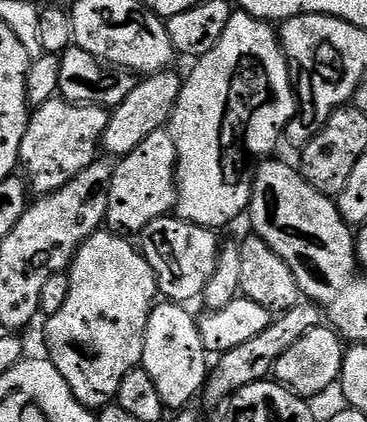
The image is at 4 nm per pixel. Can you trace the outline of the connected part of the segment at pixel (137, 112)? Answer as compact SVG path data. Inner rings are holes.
M175 70L152 72L144 75L136 83L135 89L111 112L109 126L105 126L105 134L101 141L101 148L108 157L122 158L130 154L134 148L141 146L153 130L164 127L170 121L177 98L183 89L184 77L178 76Z

